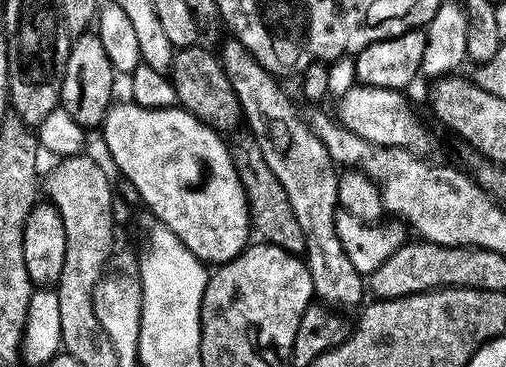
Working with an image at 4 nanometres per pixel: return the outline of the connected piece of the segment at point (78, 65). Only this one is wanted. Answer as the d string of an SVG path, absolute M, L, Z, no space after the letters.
M82 33L78 39L69 44L64 56L64 77L60 89L60 106L76 125L87 129L101 128L106 119L106 111L115 102L114 66L108 61L108 53L104 53L104 45L100 45L100 37L96 33Z

